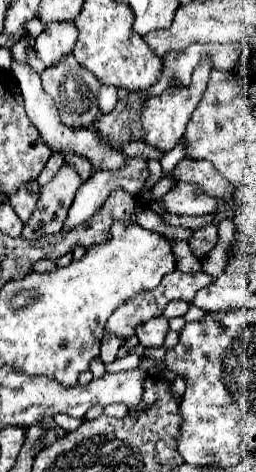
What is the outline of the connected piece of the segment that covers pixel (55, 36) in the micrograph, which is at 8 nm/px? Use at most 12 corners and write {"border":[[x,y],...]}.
{"border":[[72,22],[48,24],[34,44],[44,66],[72,54]]}

